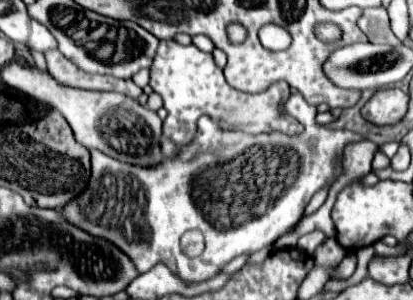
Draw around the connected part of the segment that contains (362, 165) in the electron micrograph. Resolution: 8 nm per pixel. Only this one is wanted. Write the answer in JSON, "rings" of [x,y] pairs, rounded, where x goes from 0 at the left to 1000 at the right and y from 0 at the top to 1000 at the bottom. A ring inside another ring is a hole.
{"rings":[[[860,470],[860,477],[840,477],[831,497],[831,577],[816,590],[816,603],[806,610],[806,623],[797,630],[797,657],[816,663],[816,643],[845,617],[860,597],[884,590],[898,570],[898,537],[903,517],[918,490],[898,470]]]}

